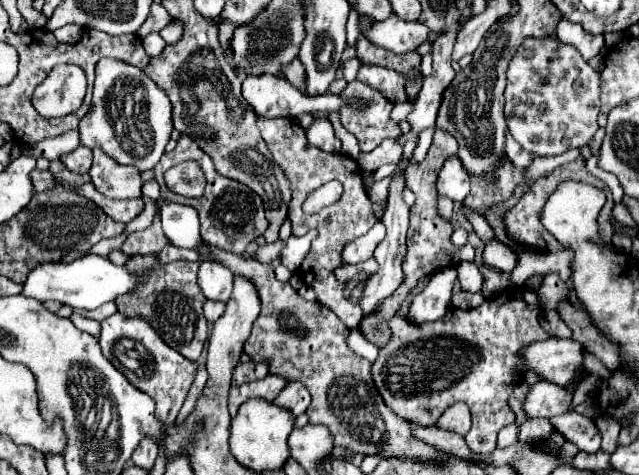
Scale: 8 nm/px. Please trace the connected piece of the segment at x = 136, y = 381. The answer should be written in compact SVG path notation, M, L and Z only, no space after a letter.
M118 312L102 322L102 334L98 342L102 346L102 354L116 366L116 370L120 370L132 386L146 392L156 402L156 418L164 426L170 426L176 420L178 410L182 408L184 398L194 382L198 364L186 360L180 352L166 346L152 326L148 326L148 322L140 318L126 318Z

